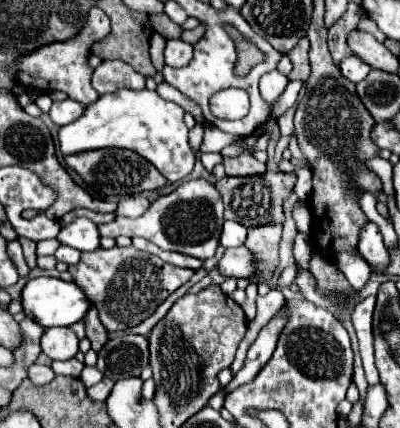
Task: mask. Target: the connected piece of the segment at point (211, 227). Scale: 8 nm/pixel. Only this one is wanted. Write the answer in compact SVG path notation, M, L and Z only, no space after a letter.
M205 178L187 180L175 192L157 198L149 210L139 218L115 218L109 224L99 224L97 230L101 236L117 238L117 236L143 236L155 242L163 250L183 252L201 260L207 260L215 254L219 246L223 226L223 202L217 188Z

